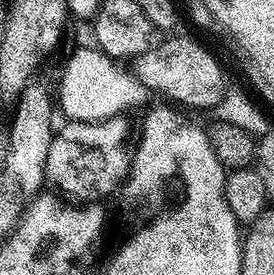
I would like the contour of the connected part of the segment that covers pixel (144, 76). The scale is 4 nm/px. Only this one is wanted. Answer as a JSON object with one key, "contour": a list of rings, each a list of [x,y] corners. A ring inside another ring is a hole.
{"contour":[[[169,36],[169,41],[157,44],[146,50],[138,59],[138,76],[145,90],[157,89],[165,93],[173,102],[184,105],[197,105],[200,109],[212,111],[223,99],[226,92],[224,69],[216,62],[216,57],[204,45],[199,45],[192,37]]]}

